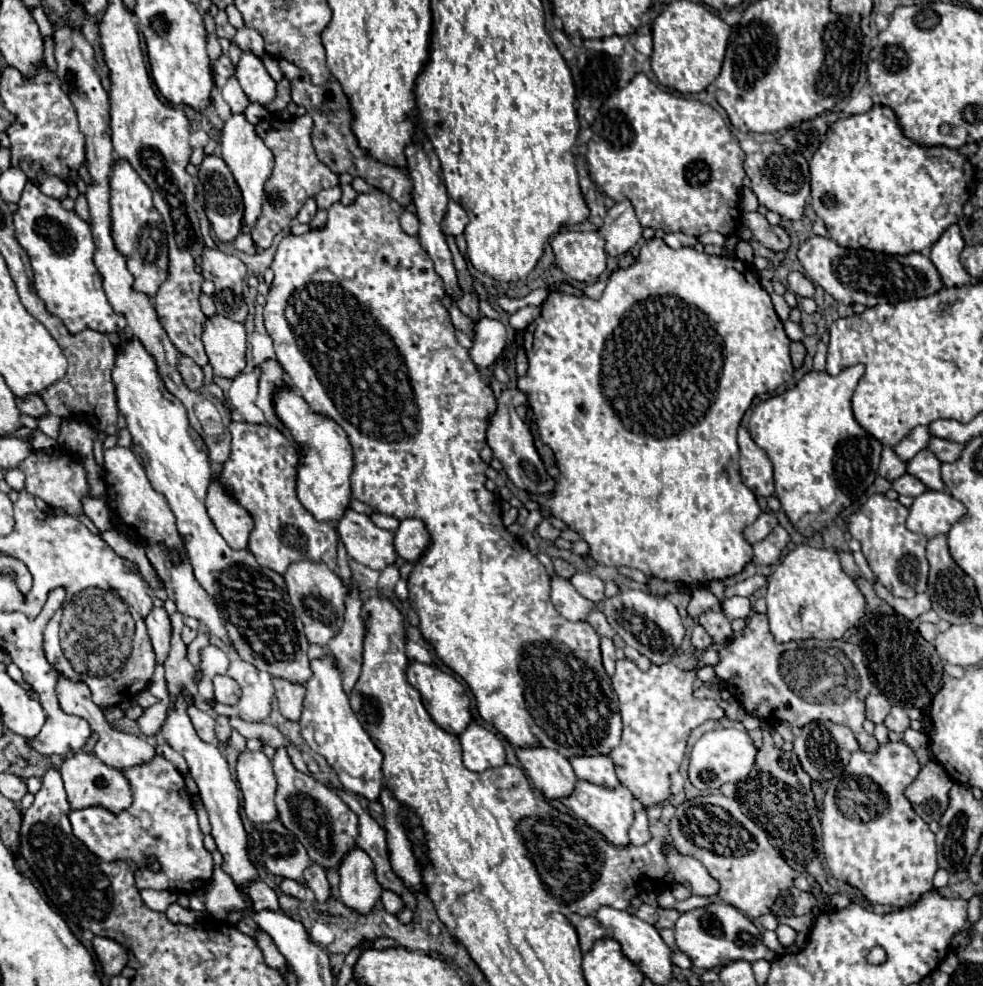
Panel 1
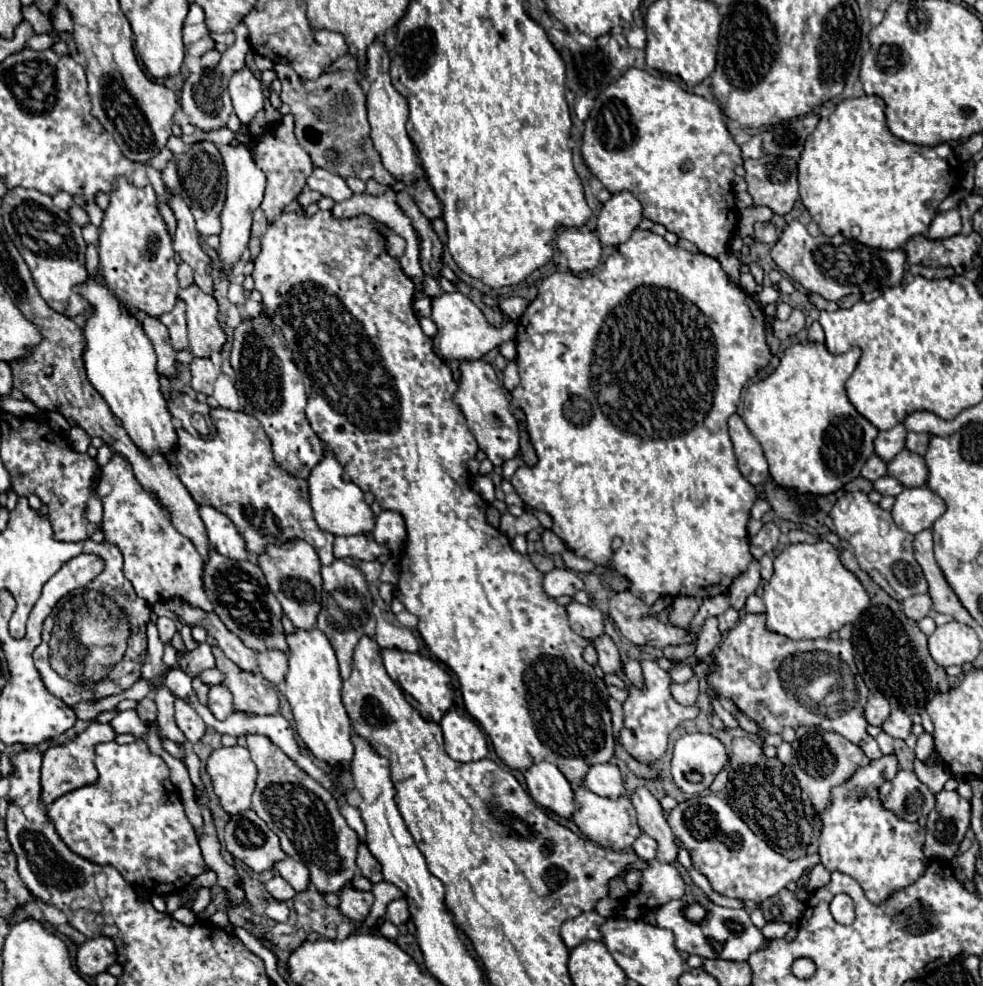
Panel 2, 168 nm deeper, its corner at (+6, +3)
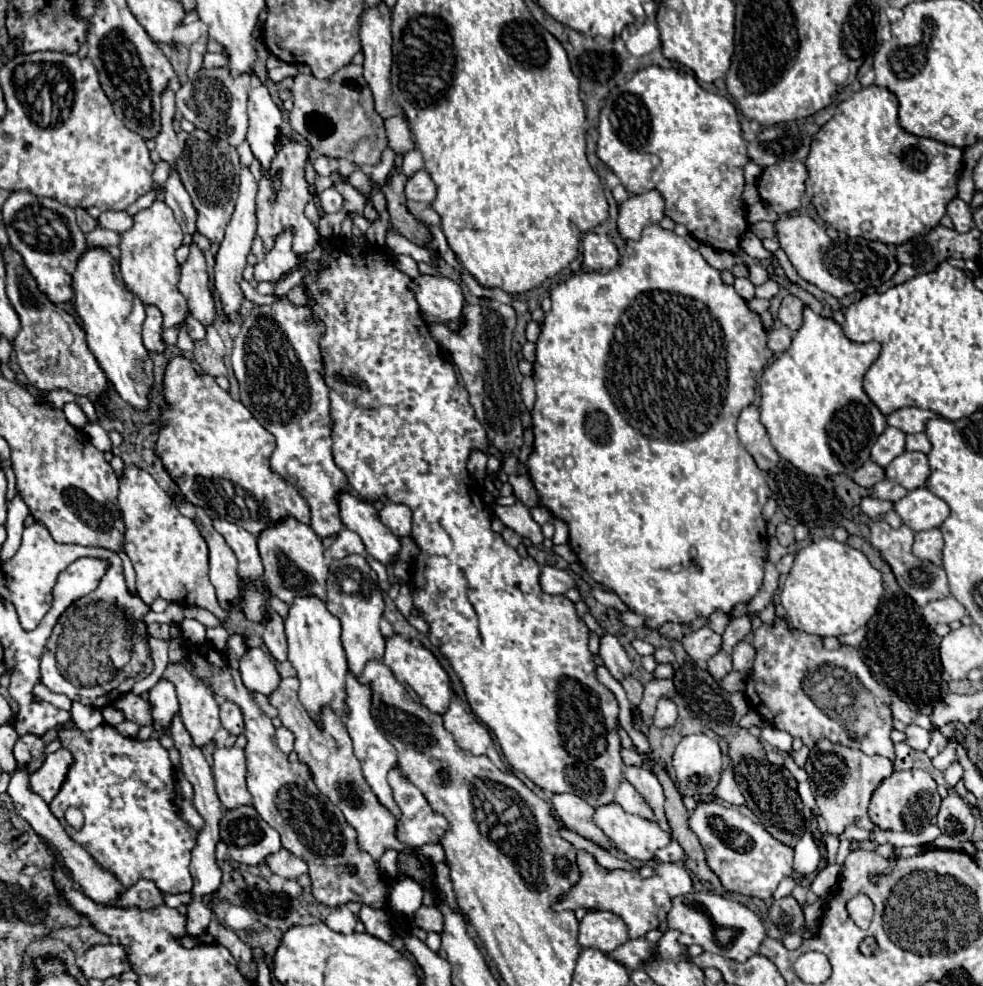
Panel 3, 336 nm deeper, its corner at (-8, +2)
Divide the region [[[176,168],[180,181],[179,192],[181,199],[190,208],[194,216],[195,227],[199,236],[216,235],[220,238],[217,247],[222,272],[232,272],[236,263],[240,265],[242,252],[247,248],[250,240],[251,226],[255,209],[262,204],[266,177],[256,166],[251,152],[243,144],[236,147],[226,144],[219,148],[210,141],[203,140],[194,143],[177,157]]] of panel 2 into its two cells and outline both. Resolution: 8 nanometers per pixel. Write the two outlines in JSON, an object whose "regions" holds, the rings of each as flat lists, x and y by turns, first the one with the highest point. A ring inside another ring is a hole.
{"regions":[[[207,140,194,143,177,157,176,168,180,181,181,199,194,216,195,227,199,236,219,236,222,230,221,213,226,200,227,184,227,176,219,148]],[[226,144,219,147,223,159,225,175,227,176,226,200,221,213,222,230,219,233,220,244,217,247,222,272,232,272,236,263,240,265,242,252,247,248,250,240,251,226,255,209,262,204,266,177,256,166,251,152,243,144,236,147]]]}

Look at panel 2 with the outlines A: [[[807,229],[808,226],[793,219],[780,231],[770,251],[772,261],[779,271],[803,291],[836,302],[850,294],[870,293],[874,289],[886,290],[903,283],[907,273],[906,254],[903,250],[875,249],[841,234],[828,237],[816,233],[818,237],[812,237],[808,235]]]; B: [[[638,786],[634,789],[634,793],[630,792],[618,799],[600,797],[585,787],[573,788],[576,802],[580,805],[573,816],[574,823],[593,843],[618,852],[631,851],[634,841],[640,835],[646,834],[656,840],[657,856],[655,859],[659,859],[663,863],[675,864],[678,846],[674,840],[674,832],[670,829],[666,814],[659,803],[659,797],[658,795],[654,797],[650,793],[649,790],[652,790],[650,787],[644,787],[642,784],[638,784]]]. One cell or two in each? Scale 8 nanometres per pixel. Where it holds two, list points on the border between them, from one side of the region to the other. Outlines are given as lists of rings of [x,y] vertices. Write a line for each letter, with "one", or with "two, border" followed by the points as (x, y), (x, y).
A: one
B: two, border (628, 794), (636, 813), (637, 823), (643, 833)

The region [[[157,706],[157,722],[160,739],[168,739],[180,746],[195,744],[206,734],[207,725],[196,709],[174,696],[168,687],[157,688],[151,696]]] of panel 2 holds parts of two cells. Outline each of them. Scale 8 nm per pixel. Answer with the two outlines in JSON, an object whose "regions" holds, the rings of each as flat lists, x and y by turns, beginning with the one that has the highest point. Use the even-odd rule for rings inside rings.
{"regions":[[[161,686,157,688,151,696,157,706,157,722,155,727,158,730,160,739,168,739,180,746,187,746,188,739,178,729,175,721,174,702,176,696,168,689,168,687]],[[176,697,174,709,176,726,185,735,185,739,188,739,191,745,198,743,207,730,207,725,204,724,202,717,185,699]]]}

